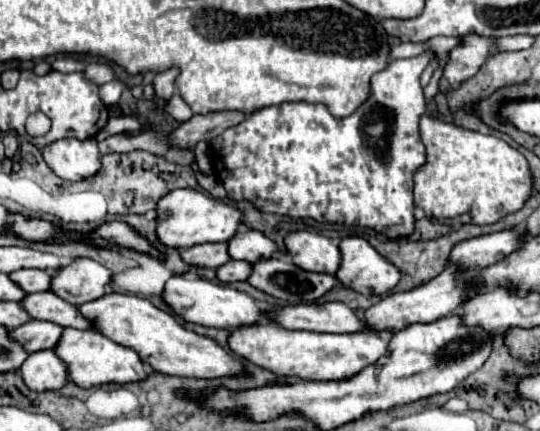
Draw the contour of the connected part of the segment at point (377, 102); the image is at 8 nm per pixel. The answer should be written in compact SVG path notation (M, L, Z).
M422 52L406 60L390 60L388 66L372 76L370 96L356 112L346 118L334 118L324 104L284 102L250 114L244 122L228 128L210 142L214 172L232 200L250 200L262 212L284 214L292 218L314 218L316 222L366 226L386 236L408 236L414 230L412 174L426 162L424 144L418 134L418 120L426 110L420 86L422 70L436 58L434 52Z

